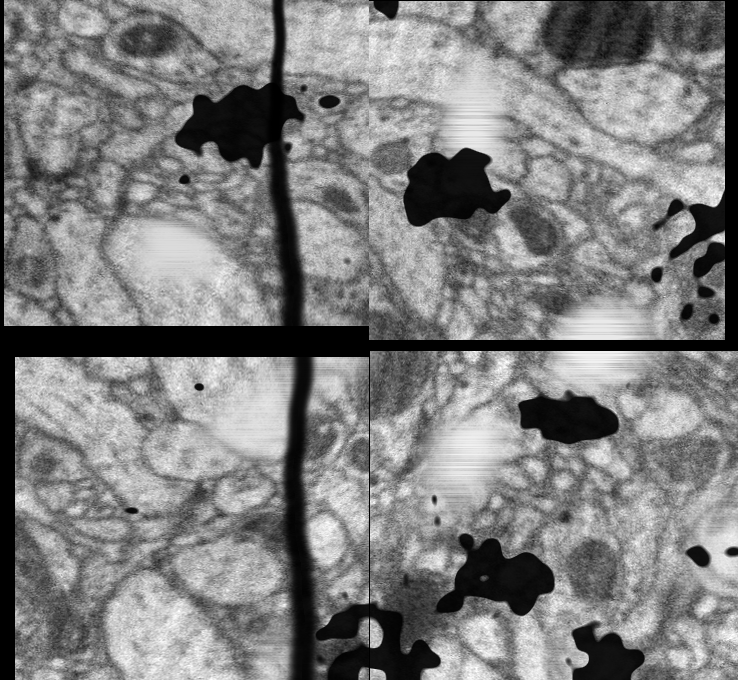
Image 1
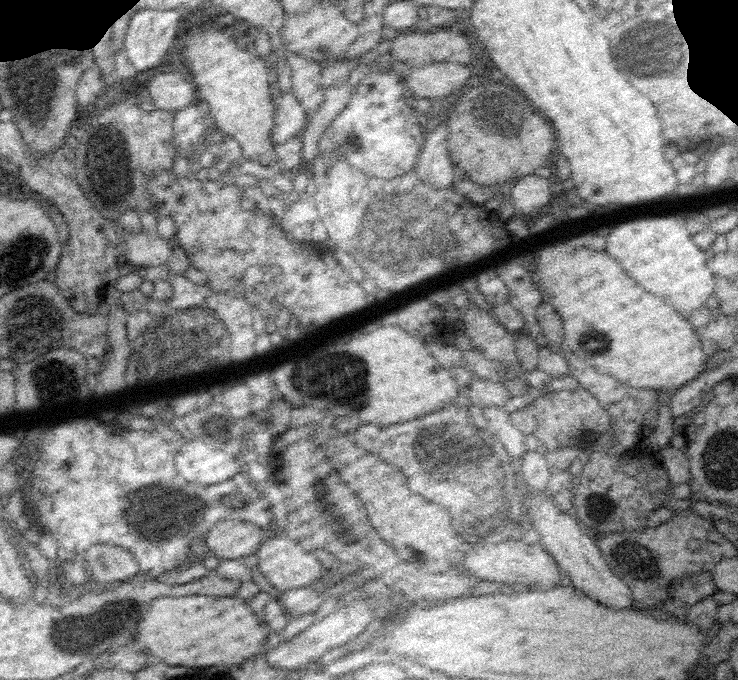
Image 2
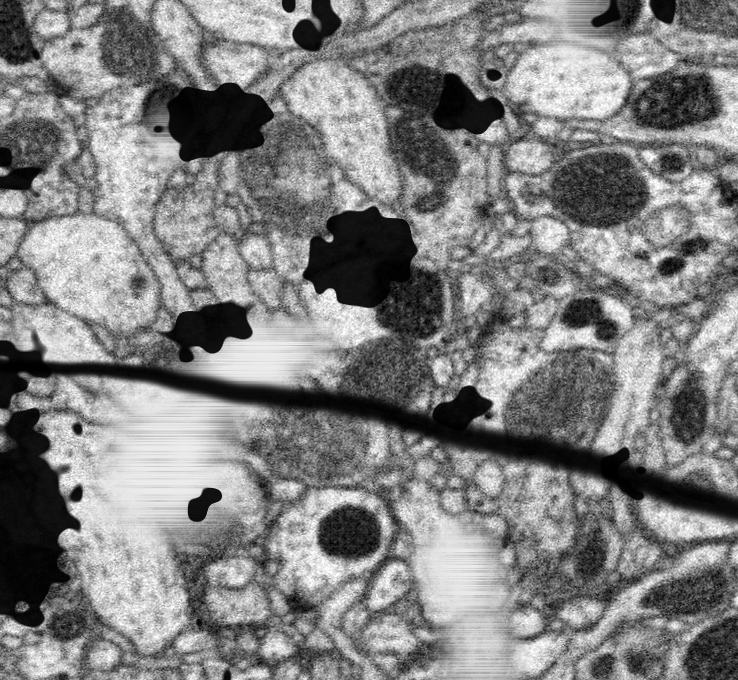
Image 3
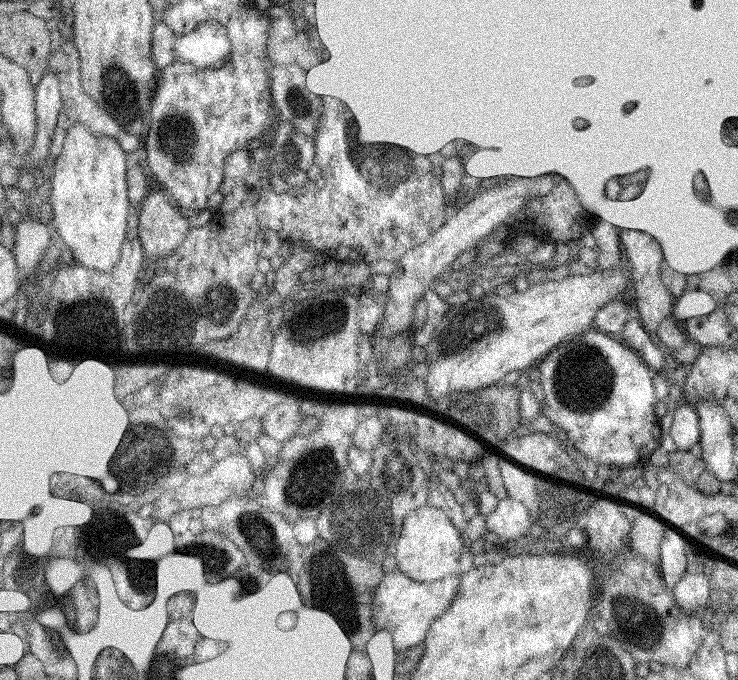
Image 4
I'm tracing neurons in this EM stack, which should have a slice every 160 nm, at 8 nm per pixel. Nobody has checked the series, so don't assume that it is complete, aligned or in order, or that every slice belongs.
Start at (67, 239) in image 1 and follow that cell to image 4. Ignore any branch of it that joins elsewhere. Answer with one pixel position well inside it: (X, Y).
(403, 610)

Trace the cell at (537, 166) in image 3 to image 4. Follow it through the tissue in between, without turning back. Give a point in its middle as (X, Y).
(161, 229)

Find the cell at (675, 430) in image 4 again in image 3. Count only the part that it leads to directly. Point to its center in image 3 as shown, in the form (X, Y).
(274, 647)

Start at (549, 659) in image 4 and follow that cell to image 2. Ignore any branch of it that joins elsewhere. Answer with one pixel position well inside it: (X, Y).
(612, 136)

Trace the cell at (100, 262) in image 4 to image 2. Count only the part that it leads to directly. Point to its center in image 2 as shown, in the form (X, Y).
(222, 631)

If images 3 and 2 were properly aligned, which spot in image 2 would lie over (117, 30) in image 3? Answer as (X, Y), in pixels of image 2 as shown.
(677, 596)

